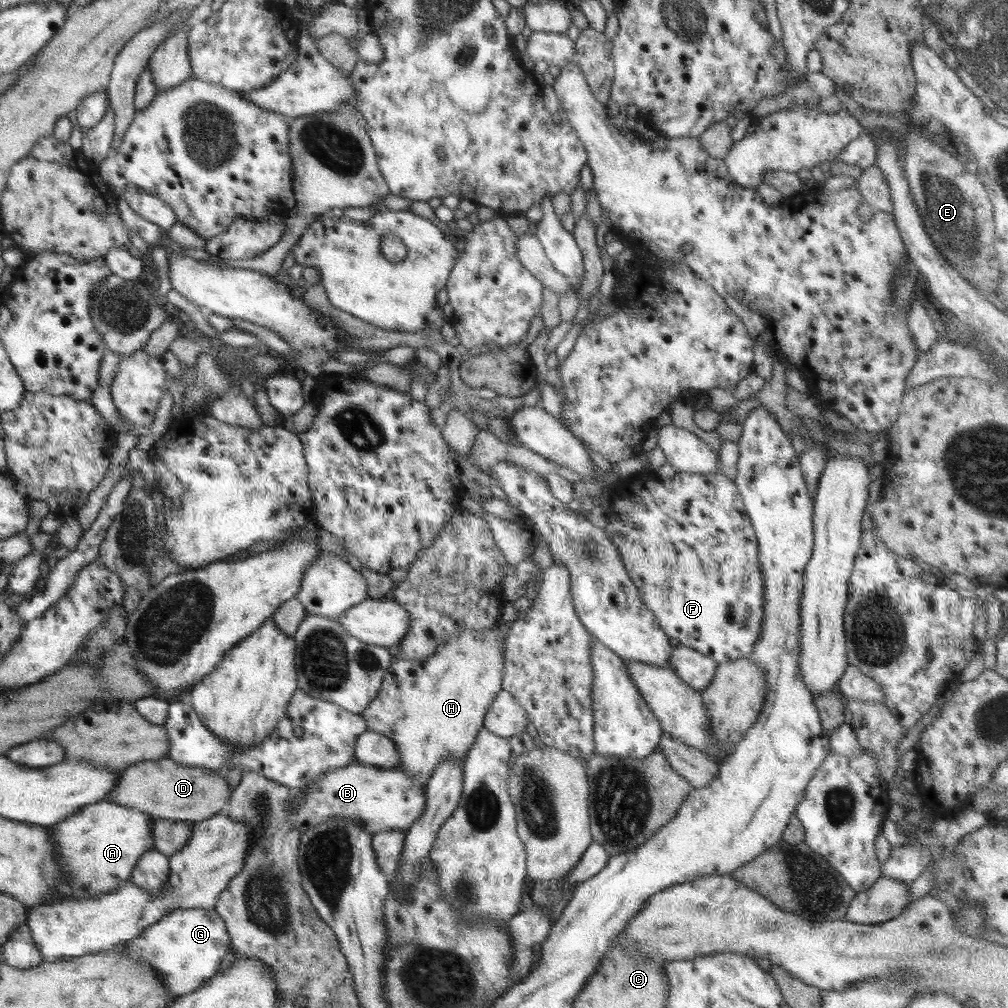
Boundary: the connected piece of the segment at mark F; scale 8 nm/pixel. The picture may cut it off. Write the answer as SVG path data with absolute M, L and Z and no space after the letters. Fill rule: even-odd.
M678 471L670 480L660 480L657 482L652 476L638 473L634 478L628 477L624 482L617 481L608 490L609 503L606 507L605 515L608 523L604 526L604 532L608 540L618 548L624 568L626 568L627 578L632 585L638 588L640 600L653 612L660 628L669 636L675 644L693 648L704 655L714 657L719 663L727 663L734 659L741 659L750 655L754 648L760 632L762 632L762 620L764 618L764 578L760 563L758 563L758 541L754 534L754 529L750 518L744 510L742 497L740 496L736 483L722 472L687 473Z

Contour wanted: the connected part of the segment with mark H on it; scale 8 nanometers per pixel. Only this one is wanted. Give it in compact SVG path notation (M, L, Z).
M500 624L486 630L466 630L436 647L436 651L426 659L399 659L387 668L378 694L370 701L368 708L361 712L366 719L367 730L388 736L396 743L400 764L398 767L425 788L434 768L440 761L452 757L463 765L478 731L483 727L484 716L488 712L496 694L502 690L504 678L505 639L500 638Z

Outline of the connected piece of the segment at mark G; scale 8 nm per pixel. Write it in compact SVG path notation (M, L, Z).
M176 909L142 931L137 939L126 940L121 946L138 961L153 965L160 973L166 991L180 998L194 992L216 974L222 958L232 947L226 930L224 920L215 909Z

